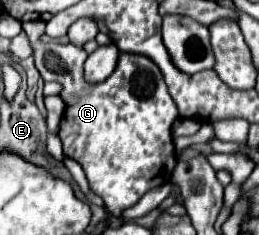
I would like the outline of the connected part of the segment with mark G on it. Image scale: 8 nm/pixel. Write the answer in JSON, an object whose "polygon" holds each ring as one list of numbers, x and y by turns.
{"polygon":[[40,20,22,24,40,76,46,82,56,80,64,86,60,96,66,104,66,112,58,134,64,154,80,162,90,188,102,196,106,210,118,218,154,184,166,182,174,172,176,158,170,128,178,118,178,108,168,94,160,68,148,56,122,52,112,76,98,86,88,86,82,80,82,66,88,54,74,44,42,42,44,28,46,22]]}

